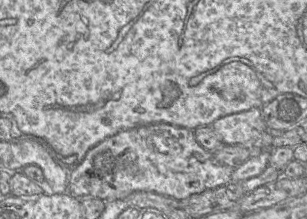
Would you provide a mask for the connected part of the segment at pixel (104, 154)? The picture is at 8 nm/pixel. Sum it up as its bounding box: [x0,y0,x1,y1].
[67,123,234,202]

